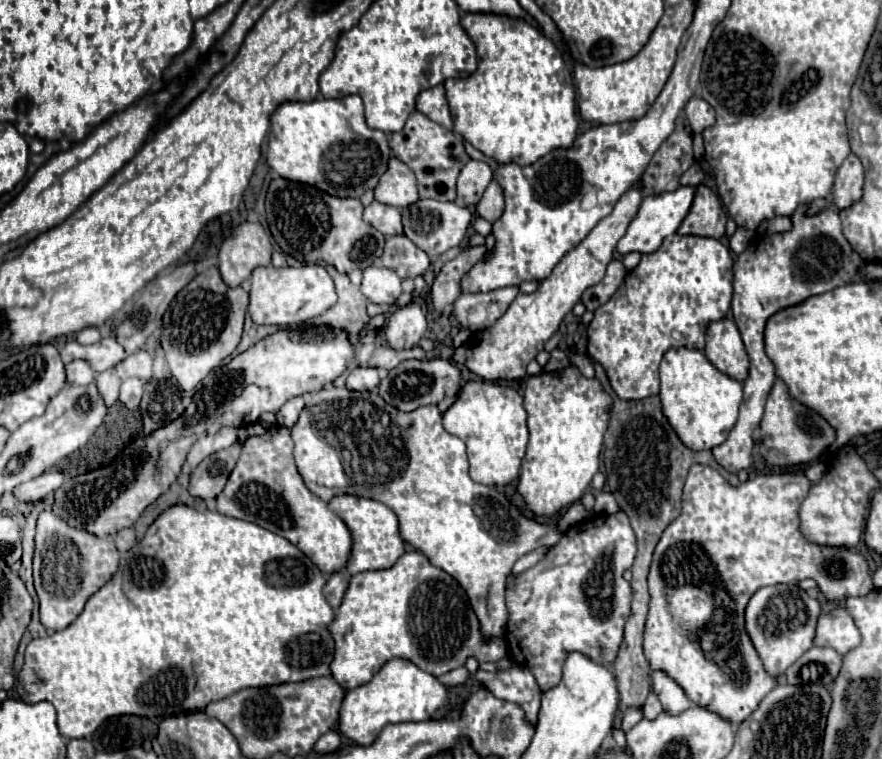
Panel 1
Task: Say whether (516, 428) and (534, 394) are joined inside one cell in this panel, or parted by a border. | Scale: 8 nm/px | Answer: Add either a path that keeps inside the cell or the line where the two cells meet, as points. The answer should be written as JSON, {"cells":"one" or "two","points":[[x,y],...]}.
{"cells":"two","points":[[522,393],[524,396],[523,407],[527,412],[528,427]]}

